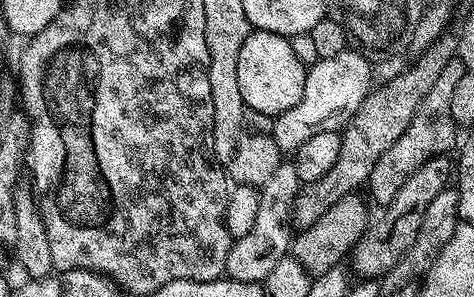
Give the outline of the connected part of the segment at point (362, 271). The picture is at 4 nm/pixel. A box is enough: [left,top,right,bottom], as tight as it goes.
[349,156,453,280]

